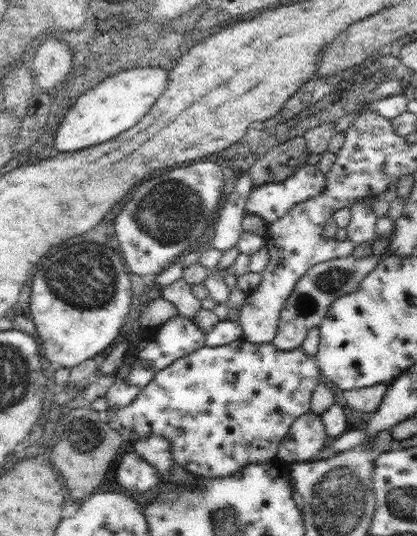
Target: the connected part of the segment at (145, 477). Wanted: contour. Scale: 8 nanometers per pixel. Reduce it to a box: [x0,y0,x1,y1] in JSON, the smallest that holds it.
[115,453,162,493]

